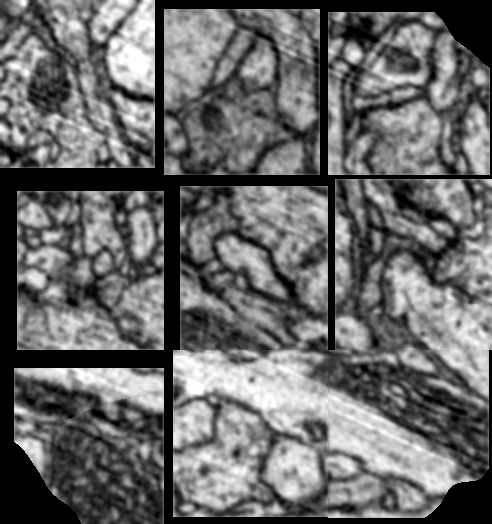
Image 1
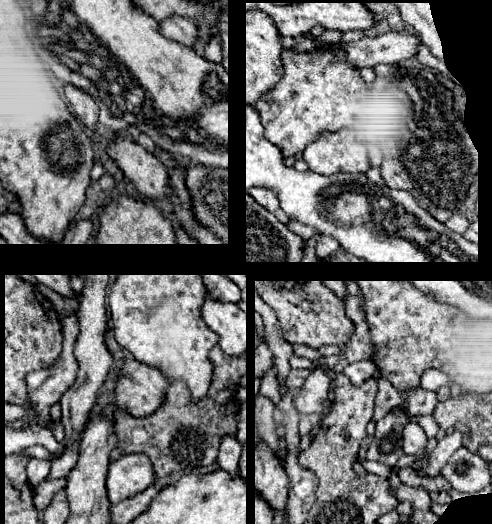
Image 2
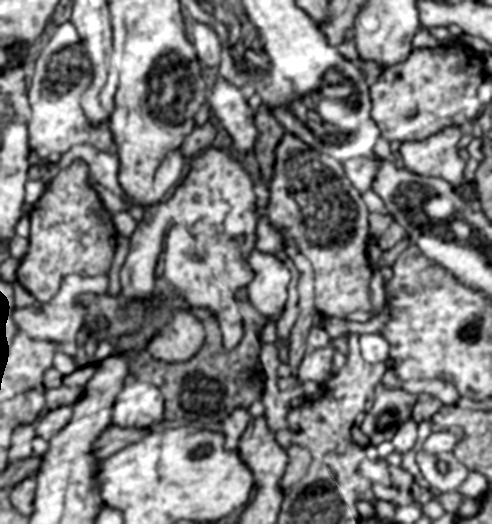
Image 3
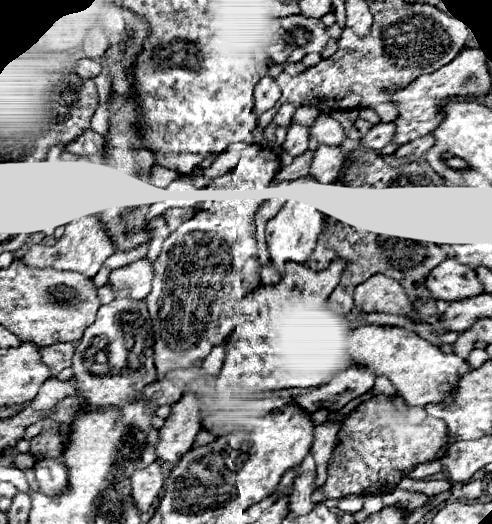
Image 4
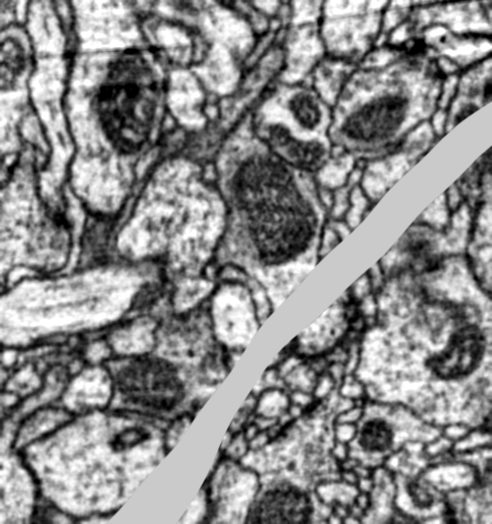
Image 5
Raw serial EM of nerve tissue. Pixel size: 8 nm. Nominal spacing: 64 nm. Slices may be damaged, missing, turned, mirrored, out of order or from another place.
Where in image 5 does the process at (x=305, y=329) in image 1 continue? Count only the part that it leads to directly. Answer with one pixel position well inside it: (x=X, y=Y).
(x=185, y=95)

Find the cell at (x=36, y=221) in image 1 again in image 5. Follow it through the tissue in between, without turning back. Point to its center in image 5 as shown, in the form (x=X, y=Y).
(x=374, y=520)

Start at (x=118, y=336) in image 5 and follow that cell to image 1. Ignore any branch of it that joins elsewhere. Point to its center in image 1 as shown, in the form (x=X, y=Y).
(x=285, y=162)

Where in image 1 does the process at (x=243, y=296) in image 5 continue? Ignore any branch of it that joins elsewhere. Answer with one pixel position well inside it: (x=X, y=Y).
(x=251, y=260)

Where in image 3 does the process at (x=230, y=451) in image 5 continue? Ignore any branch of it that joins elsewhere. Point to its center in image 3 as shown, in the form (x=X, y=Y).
(x=274, y=401)

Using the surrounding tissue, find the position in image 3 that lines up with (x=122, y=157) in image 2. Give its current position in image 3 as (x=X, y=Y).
(x=228, y=114)

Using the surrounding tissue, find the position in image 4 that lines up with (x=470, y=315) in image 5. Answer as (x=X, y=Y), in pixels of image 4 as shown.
(x=138, y=80)

